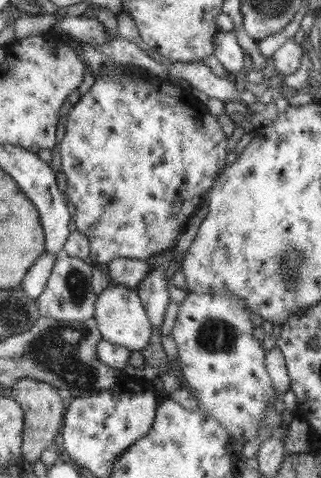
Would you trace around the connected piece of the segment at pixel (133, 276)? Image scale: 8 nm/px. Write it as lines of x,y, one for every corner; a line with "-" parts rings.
119,258
103,268
108,277
118,285
136,289
137,285
148,277
151,266
149,261

